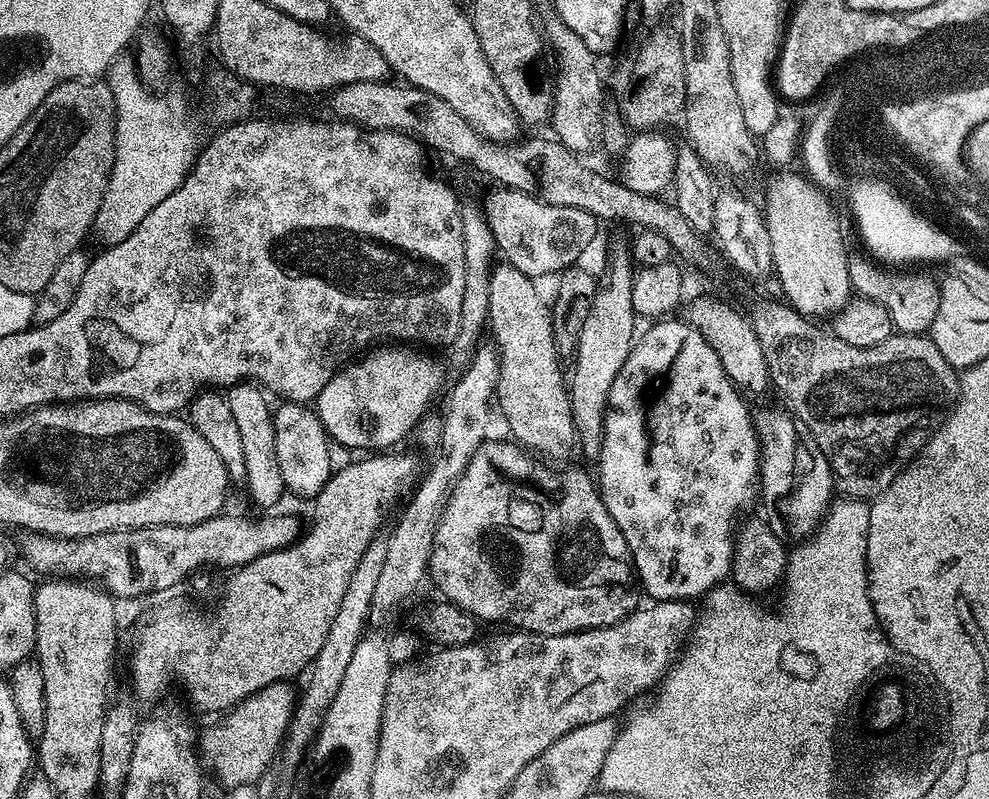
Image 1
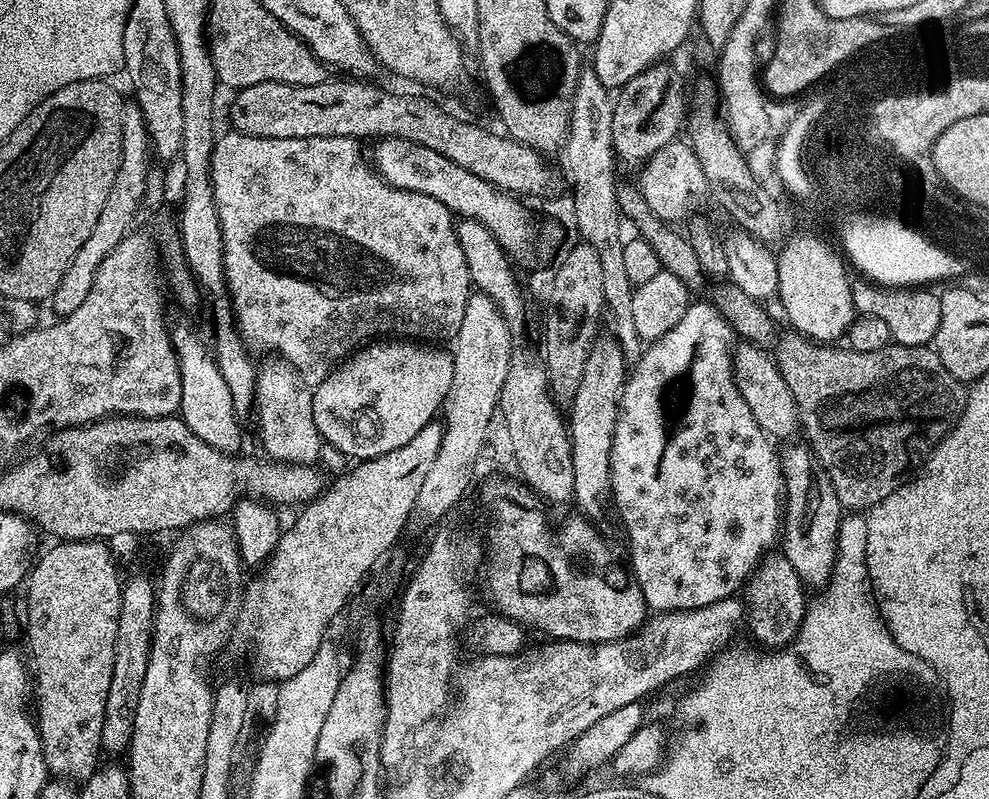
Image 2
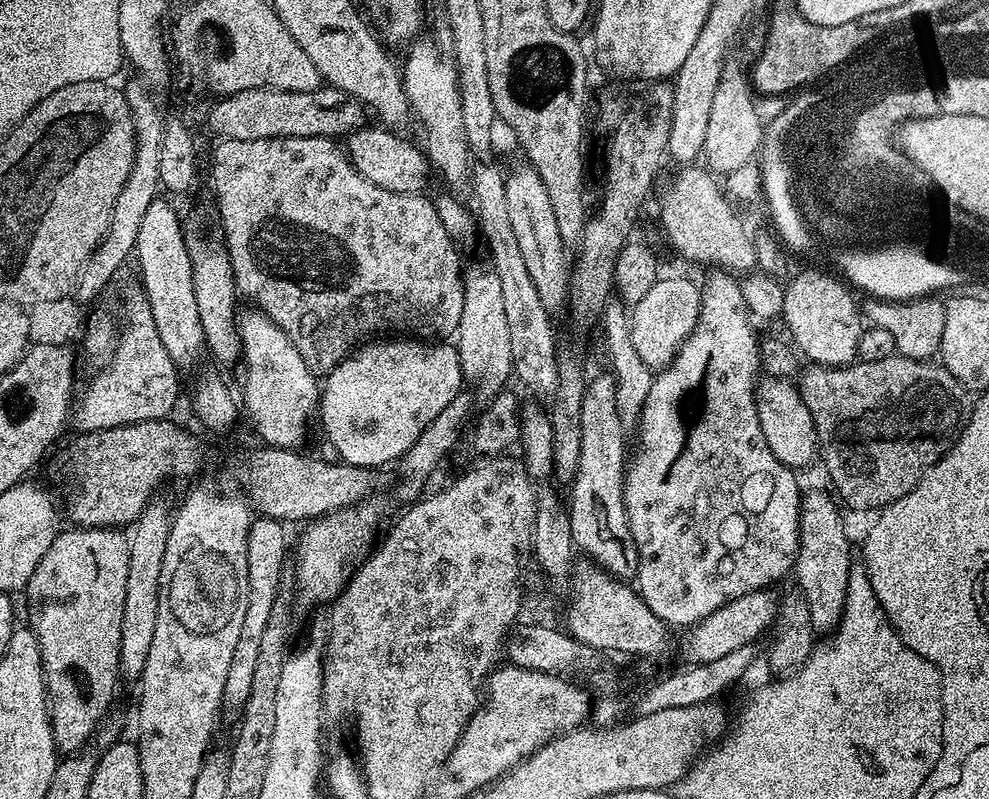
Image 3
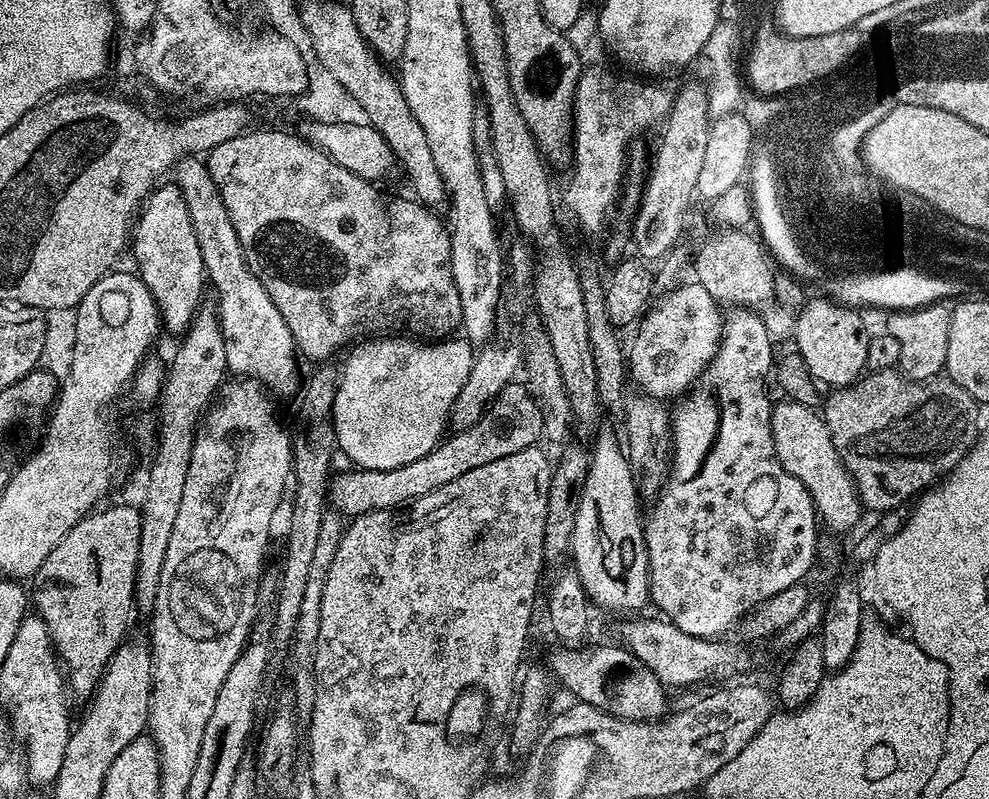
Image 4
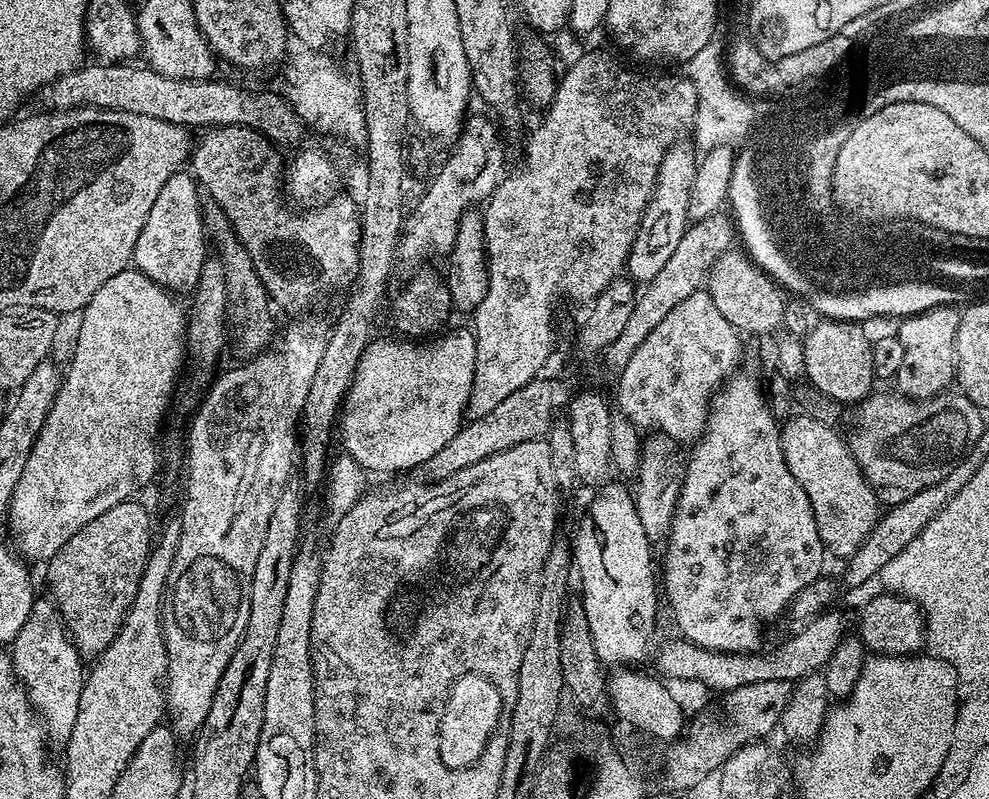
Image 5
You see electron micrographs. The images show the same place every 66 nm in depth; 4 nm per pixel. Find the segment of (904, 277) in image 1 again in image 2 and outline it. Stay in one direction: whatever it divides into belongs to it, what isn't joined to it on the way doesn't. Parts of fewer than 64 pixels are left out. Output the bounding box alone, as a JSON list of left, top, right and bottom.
[852,279,942,346]

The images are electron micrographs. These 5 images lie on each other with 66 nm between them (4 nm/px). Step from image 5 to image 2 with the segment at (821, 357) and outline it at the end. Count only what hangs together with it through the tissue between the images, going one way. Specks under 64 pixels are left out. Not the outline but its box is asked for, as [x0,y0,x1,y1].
[778,231,858,342]

